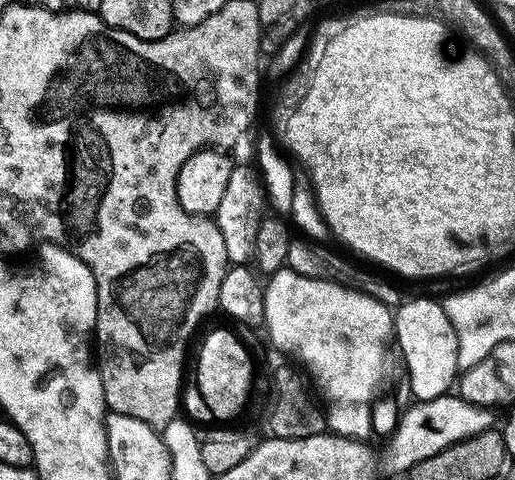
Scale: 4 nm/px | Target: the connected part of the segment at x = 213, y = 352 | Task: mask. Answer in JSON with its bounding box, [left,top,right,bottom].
[197,330,253,423]

